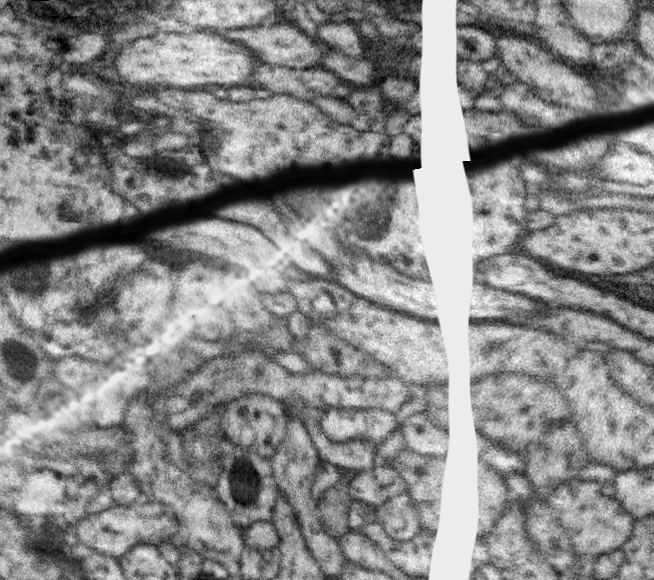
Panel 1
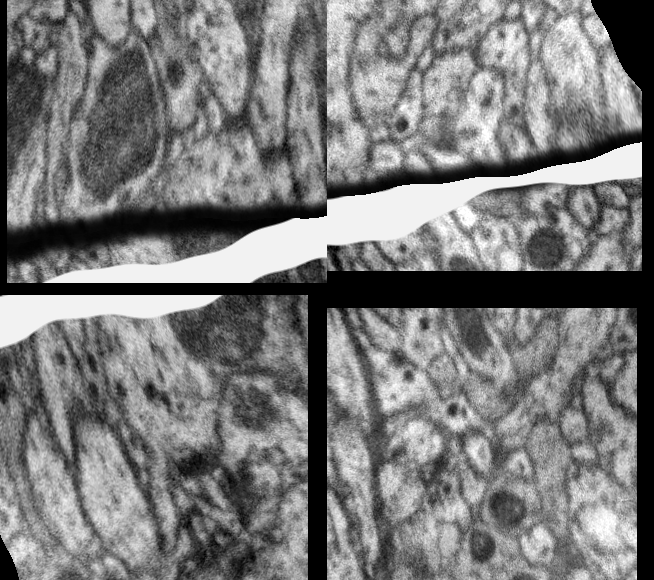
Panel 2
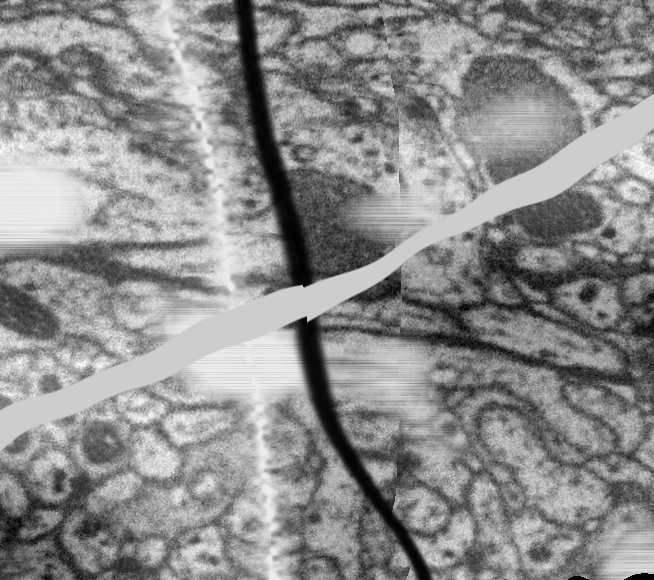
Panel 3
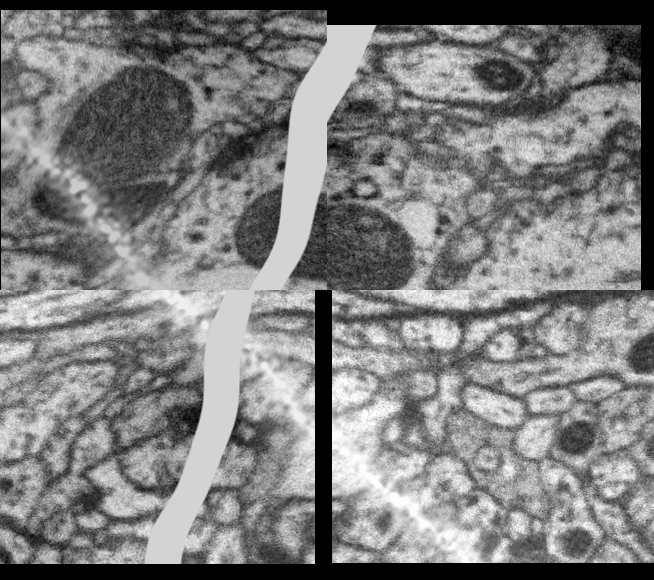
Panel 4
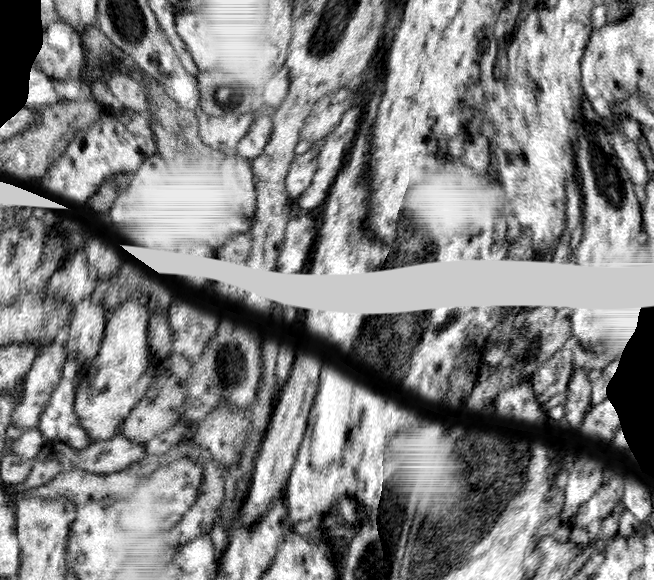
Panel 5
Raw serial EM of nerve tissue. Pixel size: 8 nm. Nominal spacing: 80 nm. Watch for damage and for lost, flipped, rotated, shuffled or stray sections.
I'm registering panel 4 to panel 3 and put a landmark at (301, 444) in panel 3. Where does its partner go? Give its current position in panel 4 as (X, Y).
(397, 424)

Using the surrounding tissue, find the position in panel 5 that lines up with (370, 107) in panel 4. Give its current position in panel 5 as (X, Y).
(538, 335)

